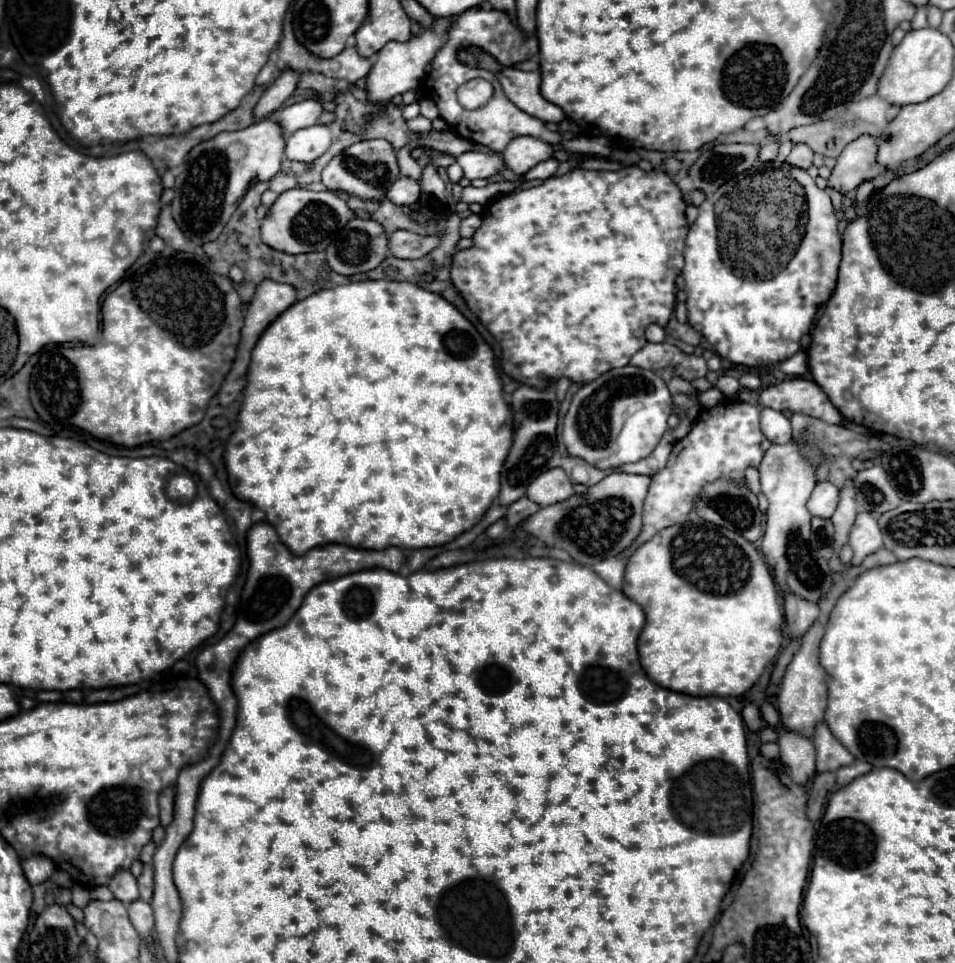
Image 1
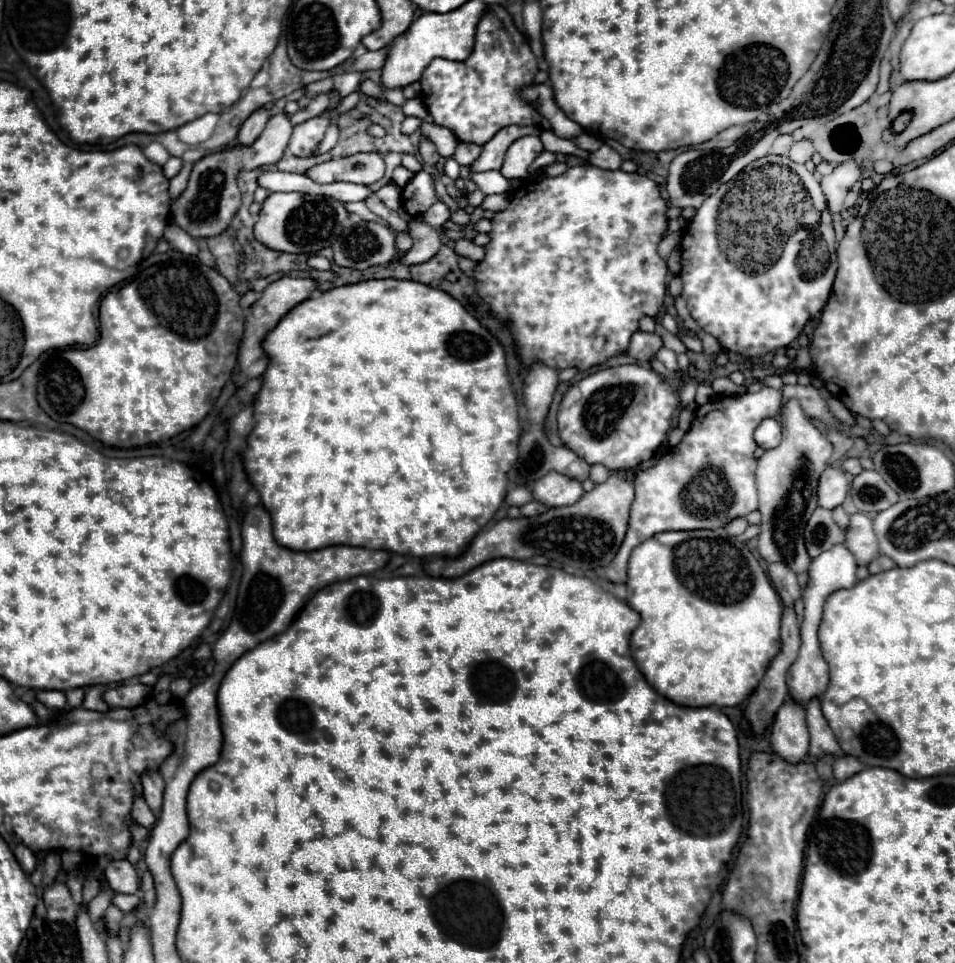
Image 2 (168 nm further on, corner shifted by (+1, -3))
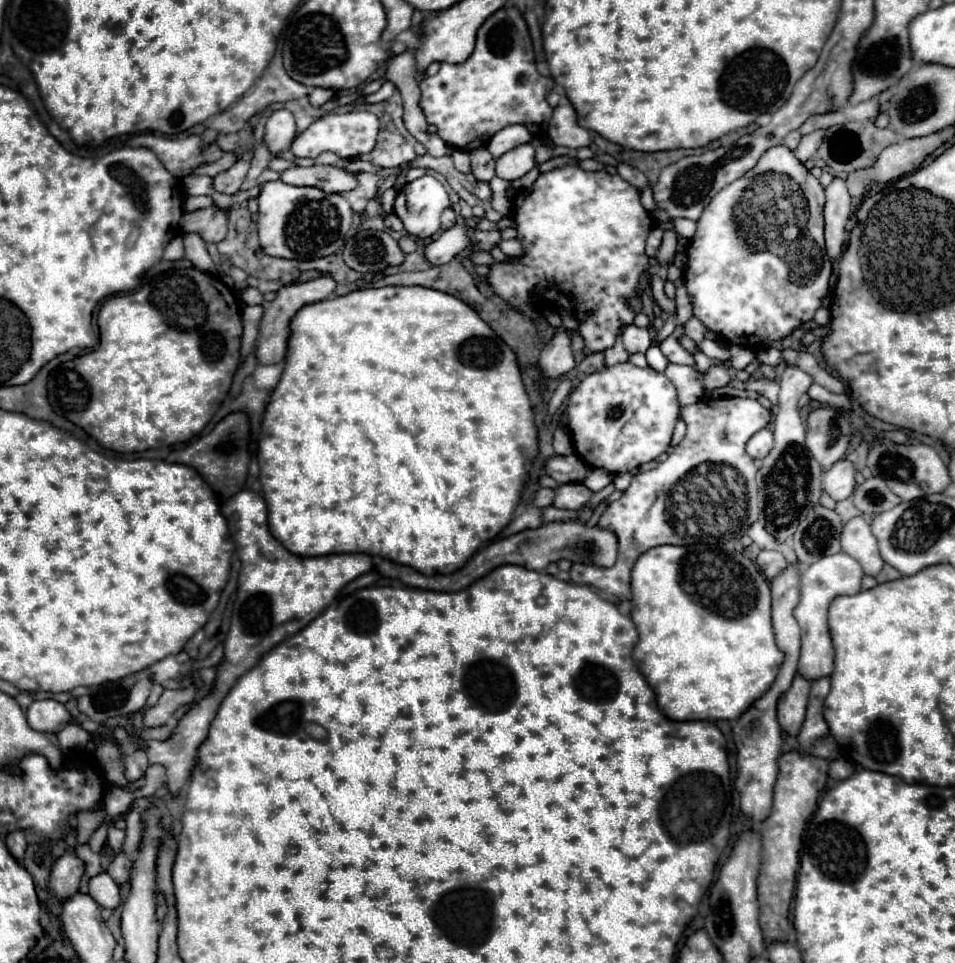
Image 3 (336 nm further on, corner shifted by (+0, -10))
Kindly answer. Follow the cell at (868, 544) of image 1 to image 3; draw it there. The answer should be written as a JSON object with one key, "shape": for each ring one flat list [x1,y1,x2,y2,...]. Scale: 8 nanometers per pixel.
{"shape":[[854,517,844,525,842,551,860,561,866,575,876,577,884,565,870,525,862,517]]}

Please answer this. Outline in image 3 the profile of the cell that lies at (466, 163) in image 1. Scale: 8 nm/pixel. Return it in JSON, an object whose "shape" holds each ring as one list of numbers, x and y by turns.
{"shape":[[508,125,506,129,500,129,490,139,488,151,494,155,494,159,498,159,506,151,510,151,522,143,530,143,530,139,532,139,532,133,524,125]]}

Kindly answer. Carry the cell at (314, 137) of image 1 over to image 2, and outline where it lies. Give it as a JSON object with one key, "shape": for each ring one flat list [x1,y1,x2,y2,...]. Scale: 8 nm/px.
{"shape":[[317,116,311,118,303,124,297,124,293,128,291,140,289,140,289,152,299,156,299,158,309,158,315,152,315,146,321,144,325,130,329,126,329,118,327,116]]}

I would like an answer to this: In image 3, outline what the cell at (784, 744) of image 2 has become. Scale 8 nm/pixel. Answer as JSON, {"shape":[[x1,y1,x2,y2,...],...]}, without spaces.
{"shape":[[796,675,790,689,778,699,778,723,790,735,798,735,798,729,806,715,806,703,810,693,810,679]]}

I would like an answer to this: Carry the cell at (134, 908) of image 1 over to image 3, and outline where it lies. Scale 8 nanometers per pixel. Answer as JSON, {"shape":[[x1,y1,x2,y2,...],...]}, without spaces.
{"shape":[[100,873,88,881,88,893,100,907,114,909,120,903,118,885,112,881,108,873]]}

